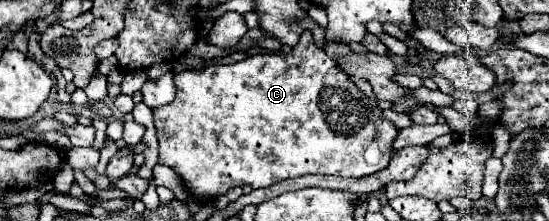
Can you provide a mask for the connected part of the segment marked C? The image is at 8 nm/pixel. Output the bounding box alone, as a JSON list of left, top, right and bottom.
[152,30,400,198]

